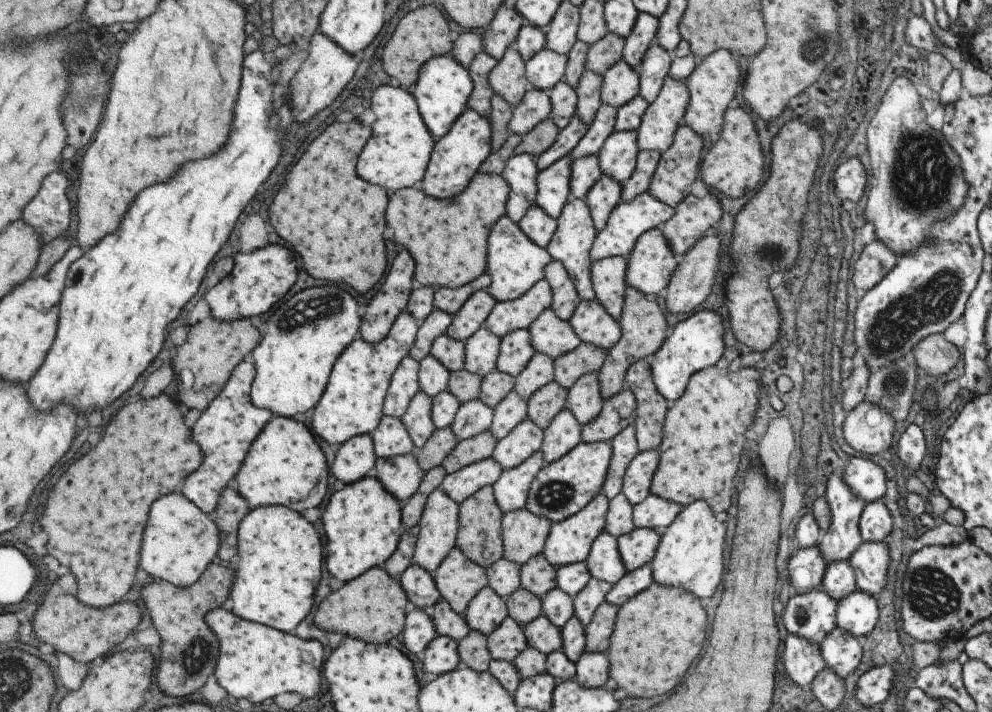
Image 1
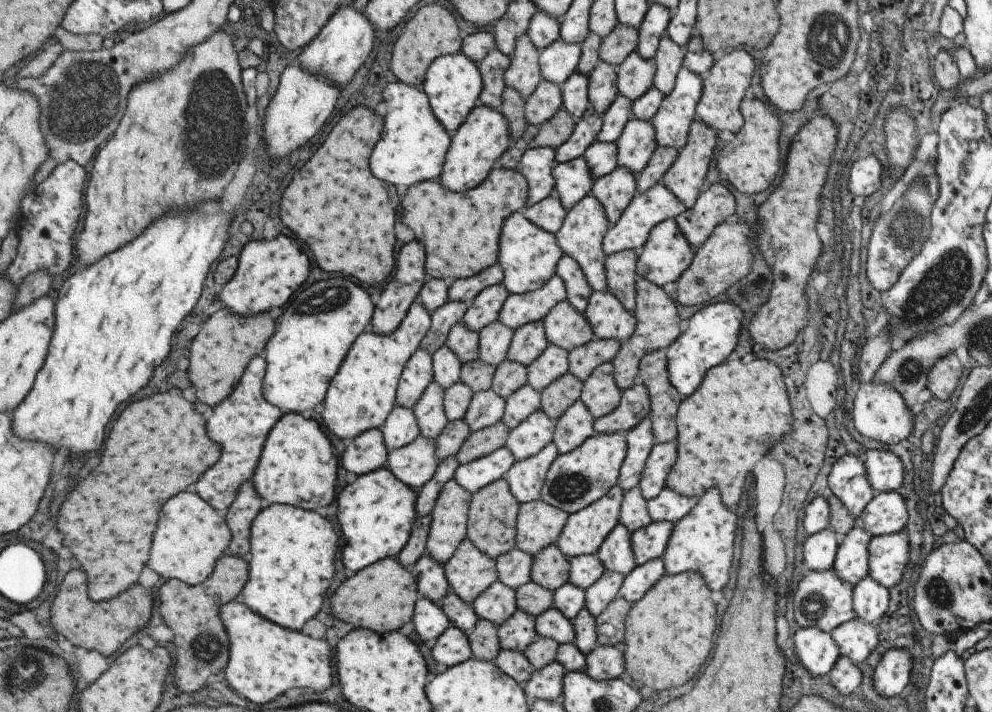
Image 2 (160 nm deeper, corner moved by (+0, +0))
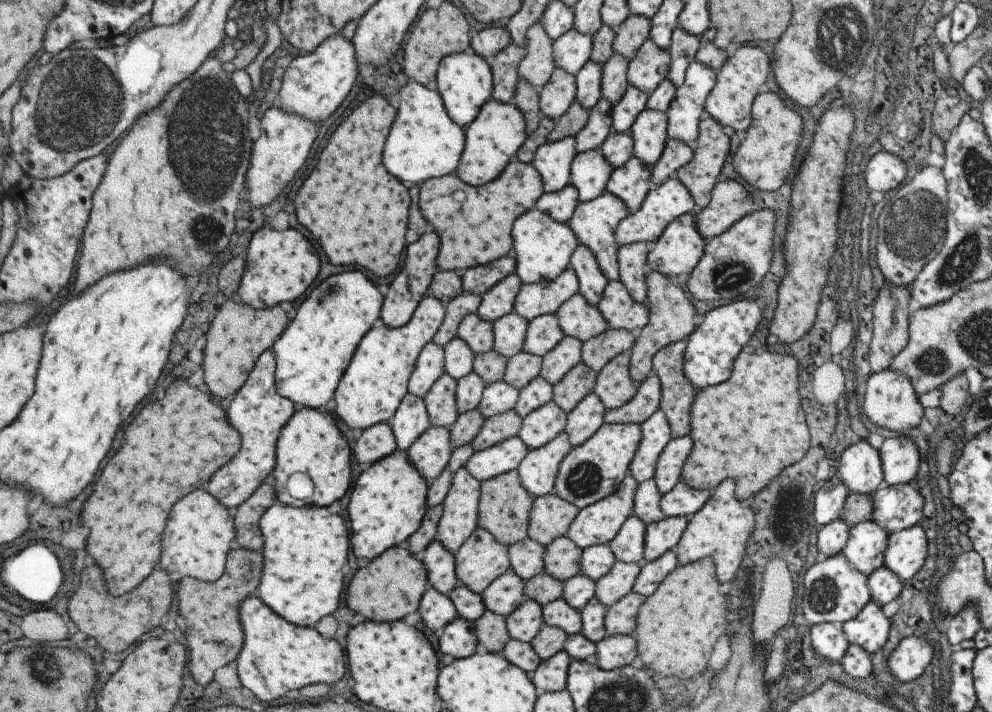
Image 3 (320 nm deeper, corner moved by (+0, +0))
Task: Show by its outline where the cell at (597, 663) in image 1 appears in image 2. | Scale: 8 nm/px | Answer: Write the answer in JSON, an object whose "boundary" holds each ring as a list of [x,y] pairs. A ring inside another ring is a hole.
{"boundary":[[[599,645],[586,654],[584,673],[591,680],[611,680],[623,672],[624,654],[621,645]]]}

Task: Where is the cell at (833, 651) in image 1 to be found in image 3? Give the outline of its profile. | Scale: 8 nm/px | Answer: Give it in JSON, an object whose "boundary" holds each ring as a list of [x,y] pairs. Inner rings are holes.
{"boundary":[[[870,598],[857,616],[839,626],[849,644],[858,644],[871,654],[885,644],[891,623],[892,620],[883,615],[880,604]]]}

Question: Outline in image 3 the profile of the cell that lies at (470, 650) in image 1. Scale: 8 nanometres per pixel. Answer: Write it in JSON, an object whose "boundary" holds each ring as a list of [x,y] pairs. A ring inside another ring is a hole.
{"boundary":[[[485,610],[473,623],[479,649],[501,654],[502,648],[510,639],[506,629],[506,617]]]}

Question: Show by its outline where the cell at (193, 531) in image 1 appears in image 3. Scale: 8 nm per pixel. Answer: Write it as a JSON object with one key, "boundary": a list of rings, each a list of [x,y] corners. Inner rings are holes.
{"boundary":[[[207,490],[189,494],[177,508],[173,508],[173,520],[169,520],[169,532],[165,532],[165,556],[161,558],[161,564],[177,579],[183,576],[218,581],[225,574],[229,550],[237,538],[235,521],[229,514],[229,507]]]}

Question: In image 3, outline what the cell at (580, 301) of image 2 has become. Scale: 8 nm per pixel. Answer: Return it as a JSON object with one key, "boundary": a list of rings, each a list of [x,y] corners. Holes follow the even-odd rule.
{"boundary":[[[577,245],[569,259],[568,267],[572,268],[578,280],[578,293],[590,305],[601,300],[602,292],[608,283],[598,267],[595,256],[585,245]]]}

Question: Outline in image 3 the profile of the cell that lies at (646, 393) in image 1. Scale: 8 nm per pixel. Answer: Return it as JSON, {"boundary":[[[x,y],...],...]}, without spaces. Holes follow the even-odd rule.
{"boundary":[[[681,339],[666,347],[660,348],[652,356],[651,361],[651,371],[660,380],[660,401],[658,408],[664,412],[673,437],[684,437],[690,434],[690,406],[697,392],[697,389],[685,378],[684,372],[682,371],[685,345],[686,339]]]}

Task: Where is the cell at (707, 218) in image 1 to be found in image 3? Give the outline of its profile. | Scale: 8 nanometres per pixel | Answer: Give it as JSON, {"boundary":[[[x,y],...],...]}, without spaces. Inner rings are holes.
{"boundary":[[[726,179],[713,187],[709,204],[702,209],[695,209],[693,216],[696,229],[706,242],[725,232],[753,209],[749,191],[739,182]]]}

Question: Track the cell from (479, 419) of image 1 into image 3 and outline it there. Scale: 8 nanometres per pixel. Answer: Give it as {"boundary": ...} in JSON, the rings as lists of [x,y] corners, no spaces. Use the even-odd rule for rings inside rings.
{"boundary":[[[501,379],[486,385],[477,408],[486,419],[513,409],[517,397],[518,390]]]}

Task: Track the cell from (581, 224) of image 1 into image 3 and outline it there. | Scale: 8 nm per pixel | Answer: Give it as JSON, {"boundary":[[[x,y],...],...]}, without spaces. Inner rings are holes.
{"boundary":[[[603,191],[598,197],[590,201],[579,201],[567,222],[569,228],[577,237],[579,244],[585,245],[595,256],[598,267],[608,282],[619,278],[616,259],[616,252],[619,246],[614,239],[614,230],[617,224],[627,215],[629,215],[629,212],[625,203],[609,191]]]}

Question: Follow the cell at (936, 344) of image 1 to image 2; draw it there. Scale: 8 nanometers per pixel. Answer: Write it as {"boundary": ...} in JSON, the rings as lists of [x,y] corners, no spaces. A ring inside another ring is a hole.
{"boundary":[[[954,352],[947,353],[928,370],[926,388],[937,400],[947,400],[957,388],[962,366]]]}

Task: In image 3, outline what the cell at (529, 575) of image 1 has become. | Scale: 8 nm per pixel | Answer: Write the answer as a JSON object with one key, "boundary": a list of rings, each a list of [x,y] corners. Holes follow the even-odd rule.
{"boundary":[[[567,535],[554,538],[544,546],[543,572],[563,583],[580,572],[581,553],[582,550]]]}

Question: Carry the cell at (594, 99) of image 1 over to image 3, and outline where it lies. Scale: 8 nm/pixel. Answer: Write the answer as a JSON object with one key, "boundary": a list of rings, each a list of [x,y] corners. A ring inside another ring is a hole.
{"boundary":[[[615,52],[602,64],[600,92],[611,105],[623,96],[629,85],[626,79],[627,67],[628,60]]]}

